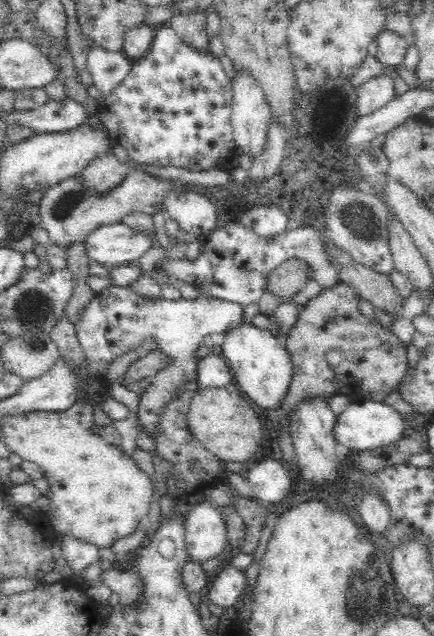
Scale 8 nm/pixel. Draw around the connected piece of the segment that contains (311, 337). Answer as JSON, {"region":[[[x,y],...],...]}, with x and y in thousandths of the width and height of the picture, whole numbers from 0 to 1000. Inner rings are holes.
{"region":[[[781,442],[763,453],[749,453],[730,467],[721,467],[691,489],[684,508],[675,511],[654,541],[661,547],[675,574],[675,597],[666,602],[666,615],[650,631],[647,660],[638,664],[643,676],[661,676],[666,684],[666,653],[684,637],[712,624],[747,624],[758,627],[767,621],[790,619],[804,623],[811,631],[855,629],[878,632],[896,618],[912,615],[924,597],[933,594],[945,580],[938,564],[938,541],[922,536],[906,522],[892,520],[878,513],[873,502],[846,500],[825,487],[827,464],[802,445]],[[774,549],[786,552],[788,568],[774,577],[753,569],[756,552]]]}

